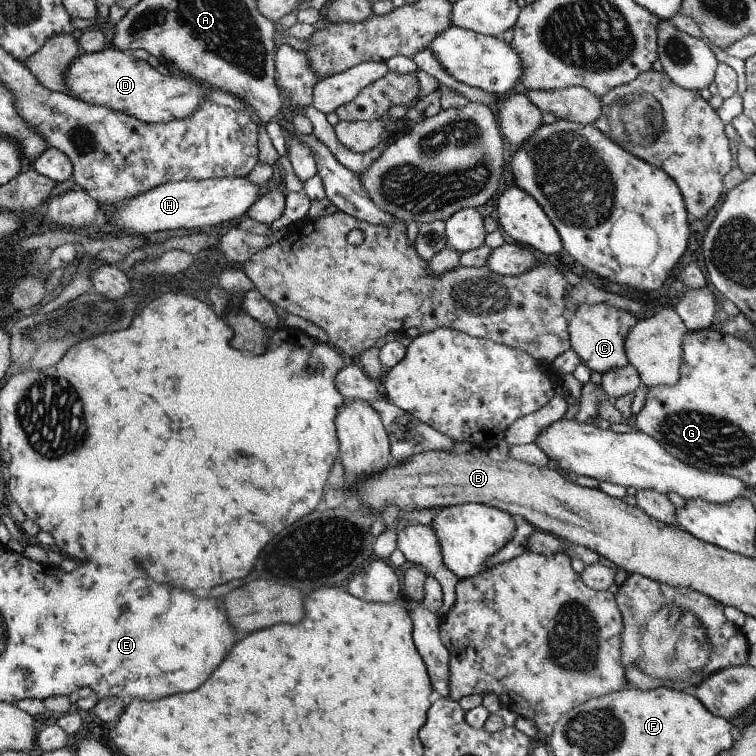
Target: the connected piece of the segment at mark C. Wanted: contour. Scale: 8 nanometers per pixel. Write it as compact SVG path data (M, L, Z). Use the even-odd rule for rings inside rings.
M602 302L595 305L580 305L574 318L567 324L567 331L571 347L581 358L581 362L586 363L591 371L602 374L606 370L629 364L625 353L625 336L636 323L637 319L633 313Z

